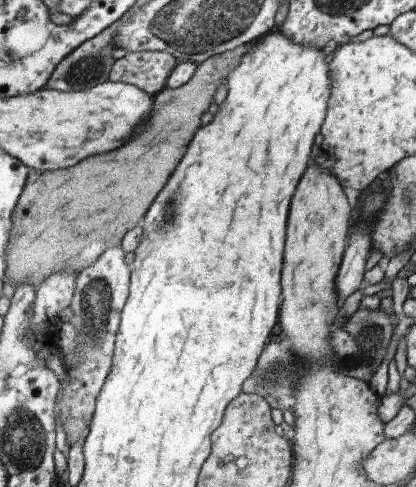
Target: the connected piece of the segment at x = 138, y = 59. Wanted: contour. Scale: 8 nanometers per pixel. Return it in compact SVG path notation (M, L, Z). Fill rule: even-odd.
M166 51L129 52L116 59L108 74L108 81L123 82L147 91L153 98L164 88L166 78L170 77L176 66L174 55Z

